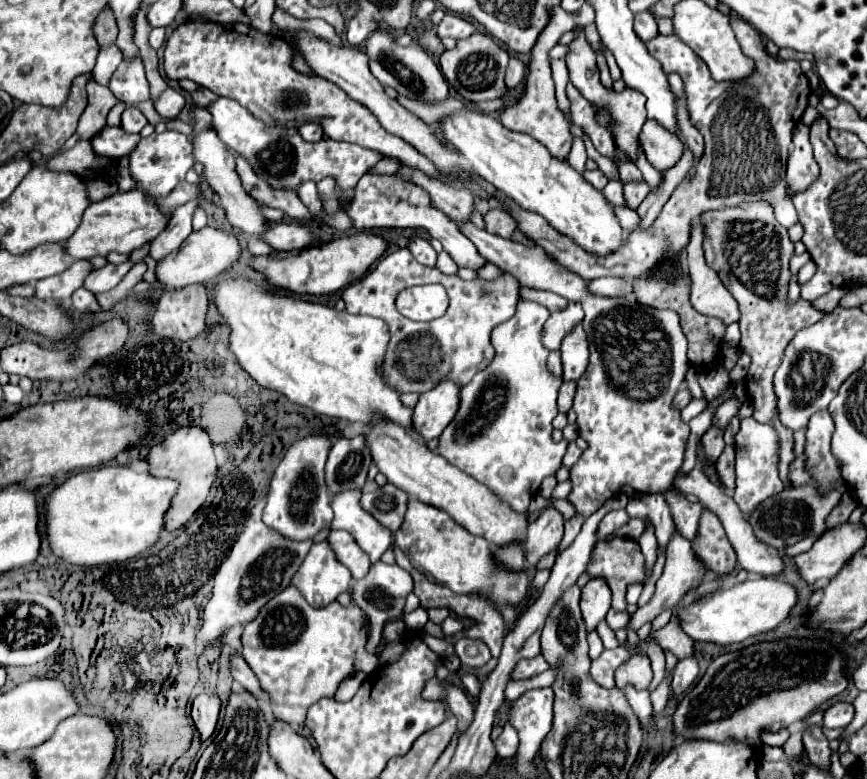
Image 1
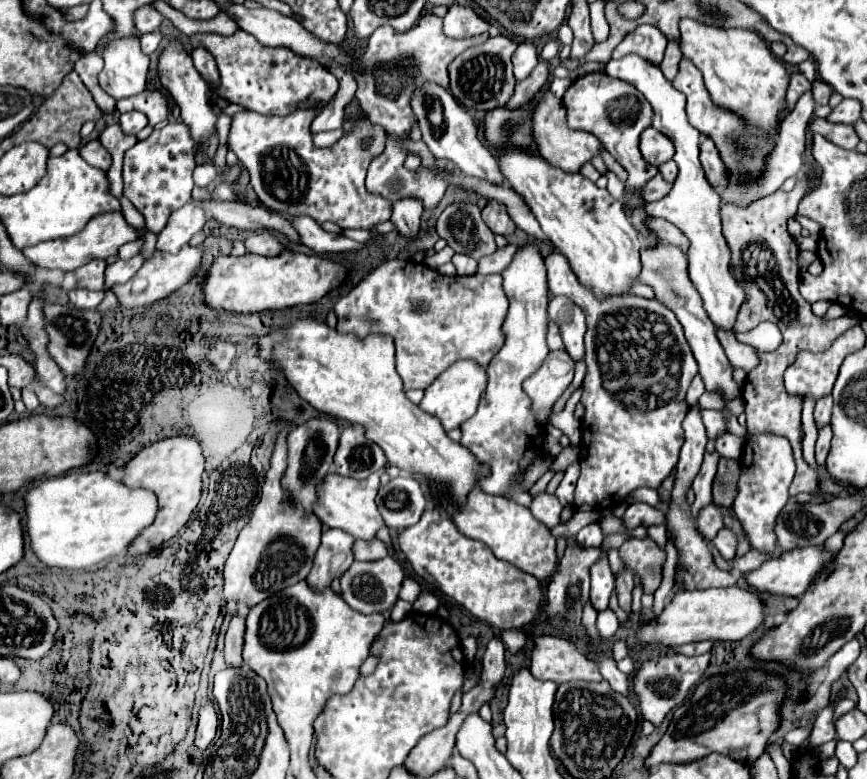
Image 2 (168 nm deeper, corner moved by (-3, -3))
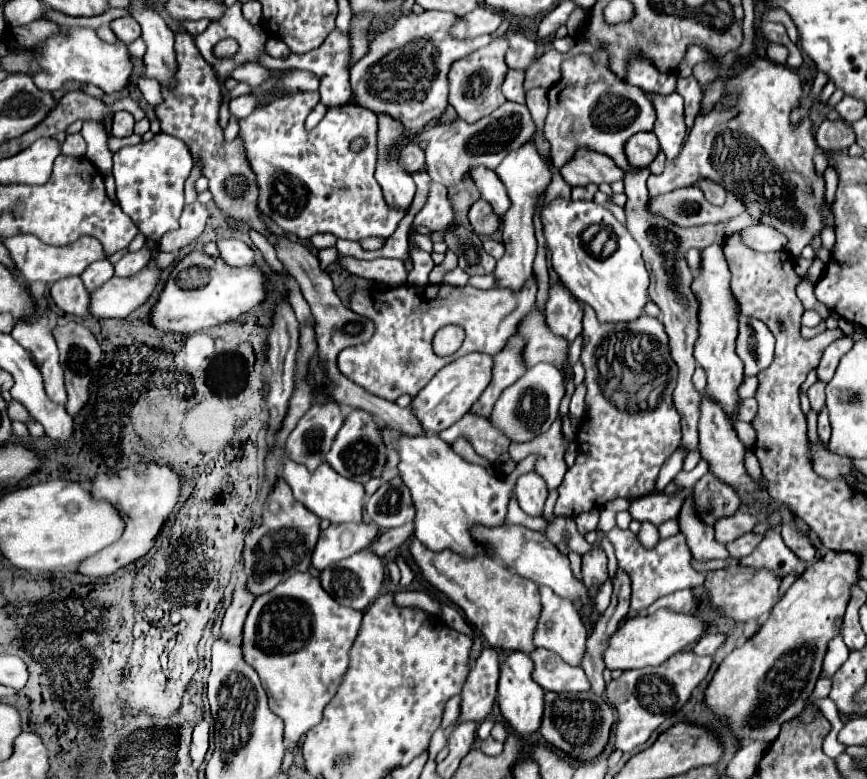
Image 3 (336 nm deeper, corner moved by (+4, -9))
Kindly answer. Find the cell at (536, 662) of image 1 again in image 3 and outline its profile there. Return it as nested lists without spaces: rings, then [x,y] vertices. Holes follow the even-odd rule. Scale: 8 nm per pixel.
[[[538,648],[530,654],[534,660],[532,678],[550,692],[588,692],[590,682],[580,666],[570,666],[556,652]]]

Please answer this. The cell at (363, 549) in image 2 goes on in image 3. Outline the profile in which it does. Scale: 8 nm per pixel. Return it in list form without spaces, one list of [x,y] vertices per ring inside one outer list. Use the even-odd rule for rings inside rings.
[[[404,524],[404,528],[390,528],[386,532],[382,532],[372,544],[370,550],[378,556],[384,556],[386,552],[402,546],[406,540],[412,538],[412,524]]]

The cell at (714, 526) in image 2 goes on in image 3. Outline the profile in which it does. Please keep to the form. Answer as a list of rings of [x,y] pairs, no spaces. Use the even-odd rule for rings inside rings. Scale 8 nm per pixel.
[[[736,512],[734,516],[730,518],[724,518],[724,520],[718,520],[714,530],[716,530],[716,540],[720,540],[722,544],[730,544],[732,540],[752,532],[752,528],[756,526],[758,518],[756,514],[750,514],[750,512]]]

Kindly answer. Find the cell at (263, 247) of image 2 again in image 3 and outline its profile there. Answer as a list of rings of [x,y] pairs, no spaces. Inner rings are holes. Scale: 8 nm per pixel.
[[[222,238],[222,240],[216,240],[216,246],[220,252],[218,256],[230,266],[250,266],[254,260],[252,248],[248,244],[244,244],[242,240]]]

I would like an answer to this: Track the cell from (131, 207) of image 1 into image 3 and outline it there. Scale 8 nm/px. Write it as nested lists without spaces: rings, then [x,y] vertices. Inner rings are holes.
[[[20,234],[20,236],[12,236],[12,238],[4,238],[4,246],[10,252],[14,268],[28,282],[40,280],[44,284],[52,284],[60,278],[82,274],[88,268],[88,264],[92,264],[96,260],[104,260],[104,250],[102,250],[100,242],[96,238],[90,238],[90,236],[82,236],[80,240],[76,240],[74,244],[68,244],[68,246],[50,246],[50,244],[40,242],[32,234]]]

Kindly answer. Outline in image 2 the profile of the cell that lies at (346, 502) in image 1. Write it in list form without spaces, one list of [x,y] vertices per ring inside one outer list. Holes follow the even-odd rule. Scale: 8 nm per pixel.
[[[331,472],[319,486],[319,492],[317,492],[319,502],[315,504],[315,516],[329,528],[339,528],[361,540],[373,540],[373,538],[377,538],[377,532],[385,526],[385,522],[375,506],[377,490],[379,490],[379,472],[371,474],[365,480],[345,478],[345,476]]]

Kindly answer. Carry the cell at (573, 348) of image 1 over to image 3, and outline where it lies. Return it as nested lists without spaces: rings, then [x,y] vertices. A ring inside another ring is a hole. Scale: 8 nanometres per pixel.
[[[556,284],[548,292],[546,300],[546,316],[548,316],[548,326],[552,328],[554,334],[566,338],[572,342],[580,332],[582,332],[582,318],[584,318],[584,304],[576,300],[564,284]]]

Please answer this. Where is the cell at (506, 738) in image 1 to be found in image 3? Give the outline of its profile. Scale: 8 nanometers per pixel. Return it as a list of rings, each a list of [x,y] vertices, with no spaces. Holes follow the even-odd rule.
[[[492,736],[490,738],[486,738],[484,742],[480,742],[480,750],[484,752],[484,754],[488,754],[488,756],[498,756],[500,752],[502,752],[502,744],[500,742],[496,742]]]

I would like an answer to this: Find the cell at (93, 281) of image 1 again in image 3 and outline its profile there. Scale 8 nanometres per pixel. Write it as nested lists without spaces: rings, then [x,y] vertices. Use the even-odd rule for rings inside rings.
[[[142,246],[138,252],[128,252],[114,268],[116,268],[116,276],[132,276],[136,272],[140,272],[140,268],[144,268],[148,264],[148,260],[152,258],[152,250],[148,246]]]

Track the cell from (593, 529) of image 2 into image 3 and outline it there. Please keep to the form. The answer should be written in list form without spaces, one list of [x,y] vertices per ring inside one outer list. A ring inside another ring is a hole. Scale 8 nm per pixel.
[[[592,508],[592,512],[582,512],[578,518],[576,518],[576,524],[578,524],[578,530],[582,534],[590,532],[590,530],[596,530],[596,524],[598,524],[598,510]]]

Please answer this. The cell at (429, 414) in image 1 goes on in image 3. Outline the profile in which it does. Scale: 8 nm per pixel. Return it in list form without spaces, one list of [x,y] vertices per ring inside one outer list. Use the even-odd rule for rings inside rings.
[[[480,352],[466,354],[466,356],[450,362],[448,366],[444,366],[422,388],[422,392],[412,402],[412,412],[422,422],[422,428],[426,430],[428,436],[434,436],[440,430],[450,428],[472,408],[472,404],[480,398],[480,394],[486,390],[486,386],[492,380],[492,364],[494,364],[494,360],[488,354],[480,354]]]

